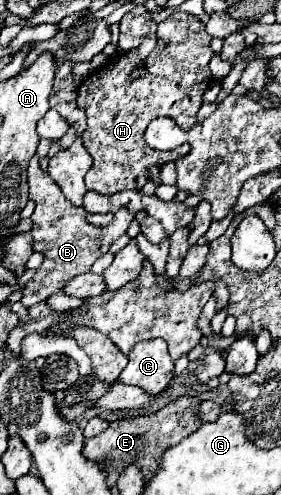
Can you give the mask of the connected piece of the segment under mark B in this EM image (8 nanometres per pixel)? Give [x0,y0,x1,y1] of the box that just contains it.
[22,156,134,306]

